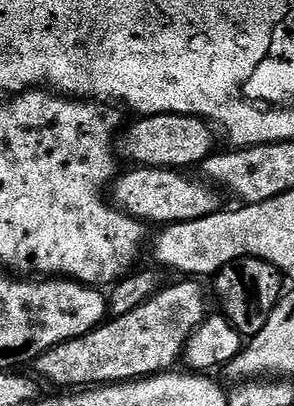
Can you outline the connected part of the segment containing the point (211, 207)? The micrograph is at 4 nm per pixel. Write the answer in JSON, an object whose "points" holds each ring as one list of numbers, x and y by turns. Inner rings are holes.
{"points":[[132,167,129,173,122,173,115,178,111,186,111,204,125,216,132,217,141,223,147,223,149,226,152,224,167,227,186,223,194,219,209,217,211,213,221,208,221,194,211,184,200,179,195,181,192,177,184,177,188,175,183,172,174,169]]}

